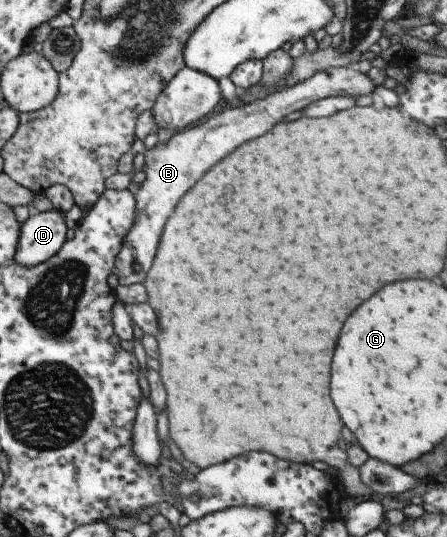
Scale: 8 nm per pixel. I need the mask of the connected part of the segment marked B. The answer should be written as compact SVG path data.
M349 67L327 68L313 74L293 87L276 91L259 101L252 101L242 108L220 109L205 123L183 132L177 132L166 142L157 143L146 152L145 179L135 193L137 217L135 225L128 233L122 250L118 254L115 275L119 285L144 283L149 275L164 226L170 220L170 214L176 210L182 196L196 186L196 182L220 160L232 154L242 142L252 140L270 130L276 123L282 122L286 114L302 110L311 102L326 98L346 95L347 97L368 96L376 86L366 73Z

